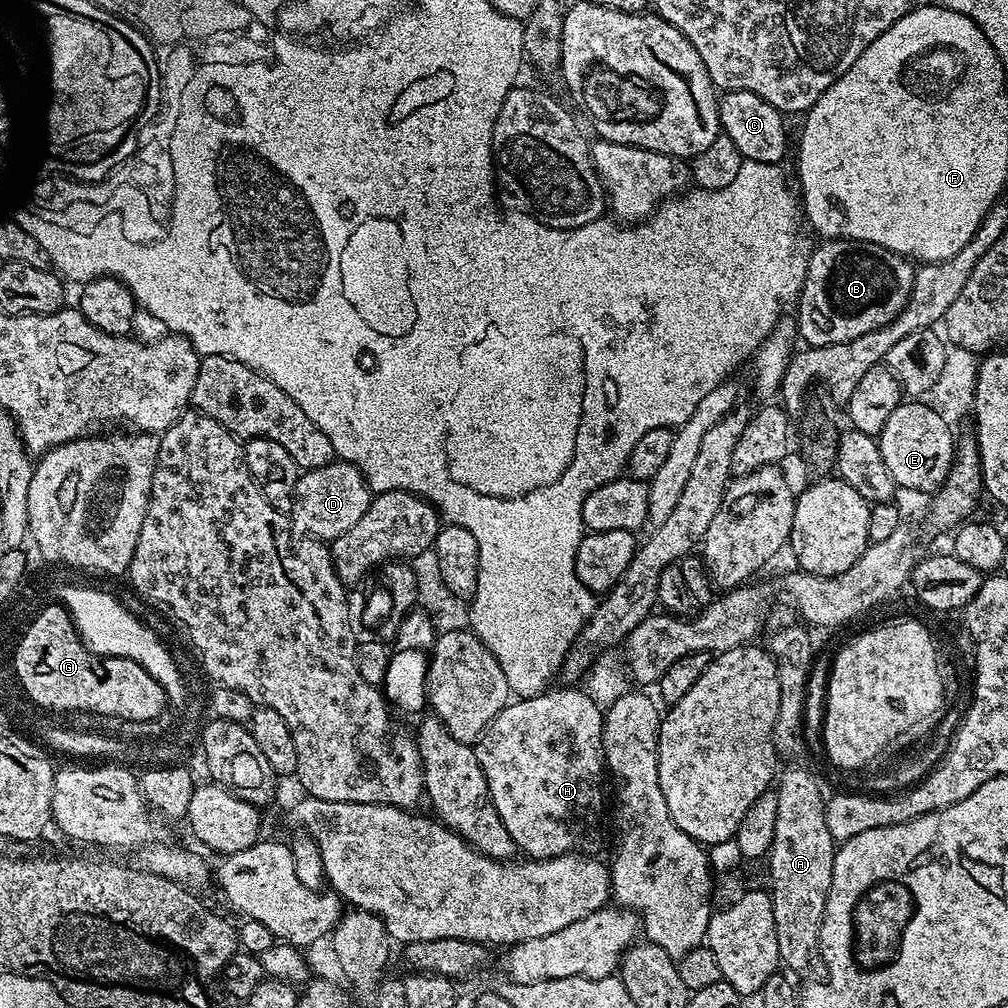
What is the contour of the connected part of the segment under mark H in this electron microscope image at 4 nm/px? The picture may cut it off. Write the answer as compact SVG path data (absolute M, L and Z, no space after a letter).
M556 688L553 692L544 690L535 696L513 699L505 704L504 709L488 723L487 728L485 728L474 745L476 757L482 766L482 774L486 774L488 793L492 799L492 805L498 810L498 818L502 818L510 838L514 838L517 849L525 857L534 860L549 860L552 856L584 854L591 849L588 847L600 836L600 811L604 808L604 796L600 793L600 779L606 776L606 765L604 762L604 712L601 705L589 693L588 696L584 692L579 692L576 688Z

